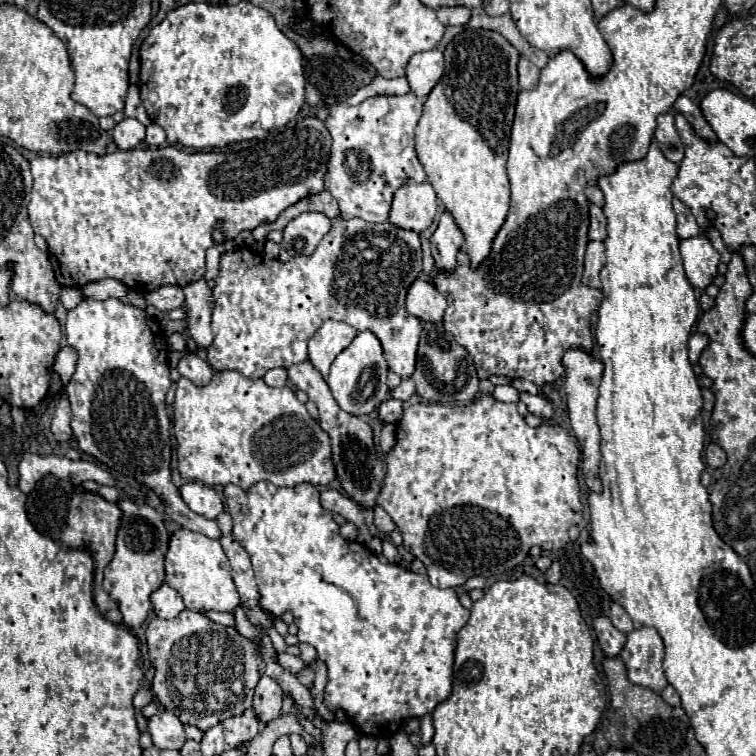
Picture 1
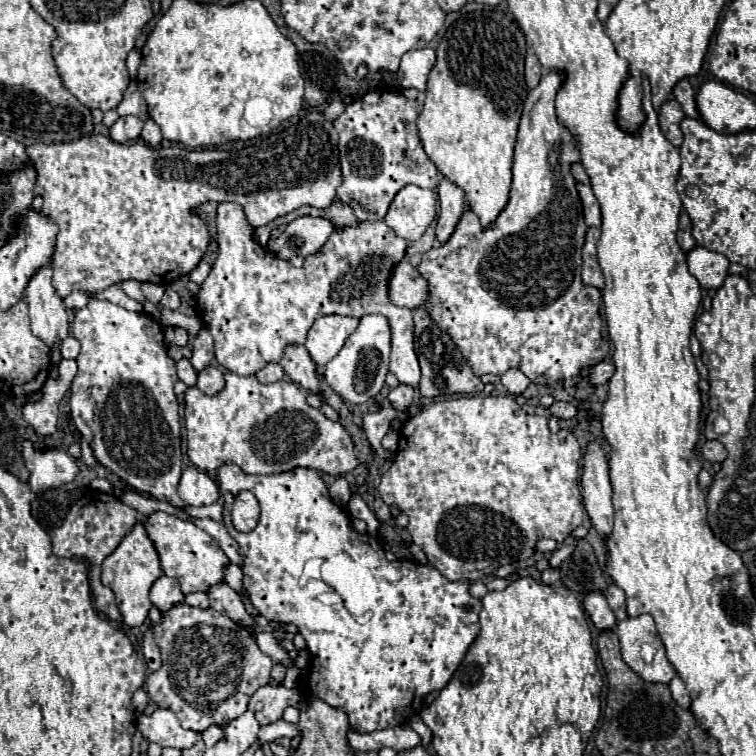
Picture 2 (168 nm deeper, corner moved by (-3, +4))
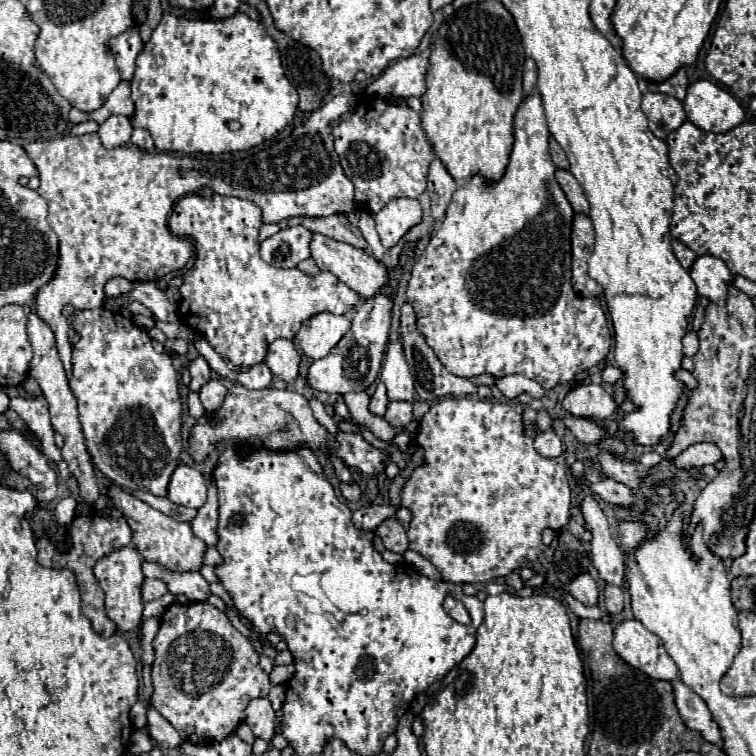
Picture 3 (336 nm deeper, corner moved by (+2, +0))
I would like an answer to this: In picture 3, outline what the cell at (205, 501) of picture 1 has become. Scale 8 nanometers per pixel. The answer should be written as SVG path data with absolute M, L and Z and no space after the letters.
M187 464L177 466L167 490L169 490L167 498L171 502L189 508L201 508L207 498L207 482L203 474Z

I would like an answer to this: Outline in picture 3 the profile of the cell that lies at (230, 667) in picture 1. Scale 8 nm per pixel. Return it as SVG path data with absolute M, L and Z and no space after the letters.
M189 602L189 604L171 604L161 616L159 632L153 640L155 662L151 670L153 694L149 704L171 722L171 726L187 742L211 744L235 732L239 722L245 718L245 708L251 698L267 696L271 682L269 676L259 666L257 652L251 646L251 640L233 628L229 618L219 612L209 602Z

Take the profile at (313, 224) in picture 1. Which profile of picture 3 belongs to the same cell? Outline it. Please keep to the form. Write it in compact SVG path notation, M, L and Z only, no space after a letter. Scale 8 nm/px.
M289 226L261 244L261 258L275 268L295 268L311 256L313 232L305 226Z

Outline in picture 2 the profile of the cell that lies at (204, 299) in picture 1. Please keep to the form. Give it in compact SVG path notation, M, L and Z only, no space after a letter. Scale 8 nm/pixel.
M202 328L202 332L196 336L194 340L194 348L192 348L192 366L194 370L204 370L206 366L210 366L210 362L214 360L214 340L208 332L208 328Z

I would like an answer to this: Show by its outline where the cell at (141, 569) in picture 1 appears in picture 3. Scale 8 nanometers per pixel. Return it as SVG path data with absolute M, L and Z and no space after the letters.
M123 546L119 550L113 550L111 554L103 556L95 564L95 576L105 592L105 610L107 616L117 624L121 632L137 630L141 624L141 614L143 614L143 600L141 600L141 584L145 580L141 572L141 556L133 546Z

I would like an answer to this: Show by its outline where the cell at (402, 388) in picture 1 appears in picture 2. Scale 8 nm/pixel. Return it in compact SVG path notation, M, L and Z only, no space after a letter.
M404 384L390 390L390 394L388 394L388 400L394 410L406 410L412 404L412 398L414 398L414 388L404 386Z

